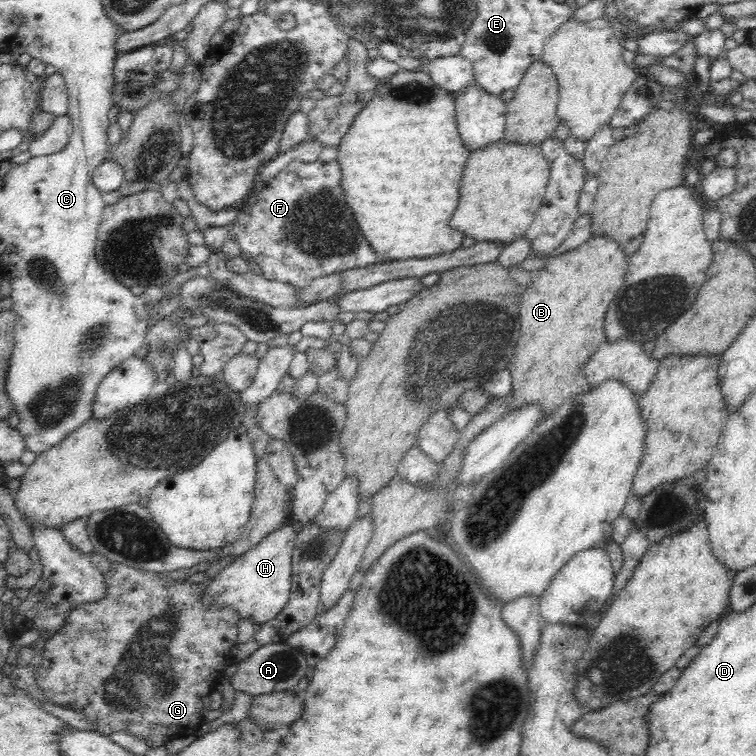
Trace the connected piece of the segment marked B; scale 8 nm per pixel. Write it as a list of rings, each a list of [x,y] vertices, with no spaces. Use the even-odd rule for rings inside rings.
[[[592,234],[584,244],[578,246],[578,248],[566,253],[559,253],[557,256],[550,257],[546,264],[540,270],[534,273],[533,280],[528,284],[528,288],[524,290],[521,296],[521,302],[519,304],[519,314],[522,334],[520,334],[520,340],[517,340],[511,360],[506,367],[511,372],[511,385],[512,385],[512,402],[509,408],[522,408],[526,404],[538,403],[543,411],[543,416],[546,417],[552,410],[556,410],[560,404],[570,397],[574,397],[580,393],[588,393],[592,386],[587,381],[585,375],[585,366],[593,352],[596,352],[596,348],[607,340],[606,333],[604,332],[604,318],[610,302],[614,300],[616,292],[620,290],[620,286],[624,284],[624,276],[626,276],[626,270],[628,270],[628,260],[626,260],[626,254],[624,254],[625,248],[622,248],[619,242],[616,242],[611,236],[607,234]]]

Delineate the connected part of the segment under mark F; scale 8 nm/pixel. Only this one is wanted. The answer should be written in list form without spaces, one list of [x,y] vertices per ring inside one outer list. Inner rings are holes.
[[[338,158],[328,163],[292,160],[262,188],[256,204],[239,207],[229,236],[252,256],[253,266],[264,278],[289,282],[300,289],[318,276],[377,263],[377,255],[346,204],[340,180]]]

